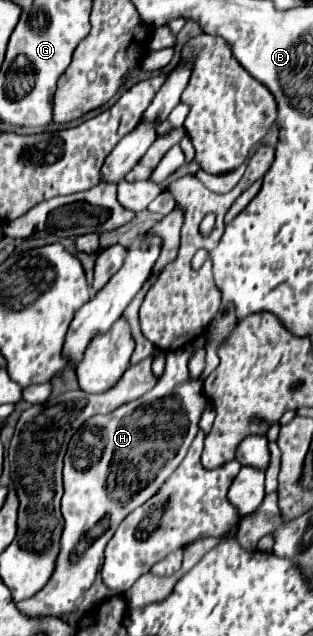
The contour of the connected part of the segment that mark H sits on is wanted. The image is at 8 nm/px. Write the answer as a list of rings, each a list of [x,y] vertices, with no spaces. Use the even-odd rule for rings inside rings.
[[[198,337],[190,339],[190,343],[178,351],[168,351],[166,369],[152,391],[108,415],[88,419],[72,437],[64,457],[64,531],[56,571],[42,591],[20,601],[22,615],[40,619],[64,617],[76,611],[86,613],[96,607],[98,601],[116,595],[108,591],[100,579],[104,547],[120,521],[162,487],[186,457],[192,439],[200,431],[198,423],[206,409],[206,395],[202,383],[190,379],[188,359],[202,347],[204,341]],[[74,465],[86,465],[88,469],[76,469]],[[110,495],[120,495],[120,503]]]

